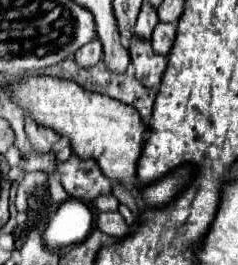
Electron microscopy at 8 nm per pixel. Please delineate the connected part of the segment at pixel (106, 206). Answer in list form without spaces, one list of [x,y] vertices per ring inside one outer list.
[[[100,196],[98,200],[94,200],[94,206],[98,212],[118,212],[120,202],[116,200],[116,196]]]

